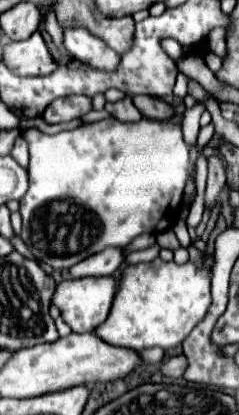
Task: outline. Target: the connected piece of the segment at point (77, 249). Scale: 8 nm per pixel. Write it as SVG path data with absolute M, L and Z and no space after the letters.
M110 117L56 135L44 135L38 129L28 129L22 135L30 145L30 187L20 199L20 237L32 255L52 269L70 269L106 247L124 249L142 233L170 229L172 225L154 223L160 223L160 219L172 223L176 219L176 213L182 207L184 187L196 173L194 163L190 161L190 145L182 137L182 127L170 121L142 119L138 123L122 123Z

